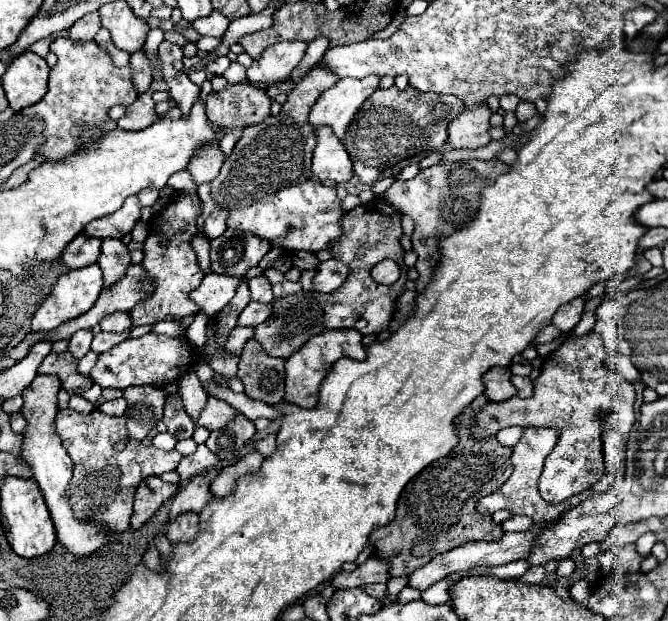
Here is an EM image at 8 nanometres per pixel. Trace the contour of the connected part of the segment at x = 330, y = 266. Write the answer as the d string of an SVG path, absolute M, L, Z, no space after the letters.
M329 259L319 263L315 277L313 277L313 289L321 291L321 293L331 293L335 289L339 289L345 279L349 275L349 267L339 261L339 259Z

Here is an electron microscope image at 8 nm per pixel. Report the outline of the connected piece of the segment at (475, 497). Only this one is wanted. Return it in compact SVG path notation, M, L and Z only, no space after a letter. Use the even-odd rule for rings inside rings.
M481 395L481 397L475 399L467 409L463 409L463 413L459 415L459 421L457 421L459 443L451 449L451 453L449 453L447 457L443 457L443 459L433 461L433 463L427 465L421 473L417 473L417 475L407 483L407 487L403 489L403 493L401 493L401 497L399 497L395 519L393 519L389 525L383 525L383 527L375 529L375 531L369 535L369 545L375 549L375 557L379 557L381 561L387 561L389 573L395 575L395 577L405 577L405 575L413 573L415 569L419 569L419 567L423 567L423 565L427 563L427 557L445 553L445 551L449 551L449 549L453 549L453 547L459 547L459 545L465 545L465 543L471 543L471 541L499 541L499 539L503 537L501 525L493 523L491 517L477 513L477 511L475 511L475 503L479 501L479 497L493 493L495 489L499 489L499 487L503 485L503 481L507 481L507 477L511 475L511 449L499 445L499 443L495 441L495 437L481 439L481 441L469 437L469 433L467 433L465 427L467 427L469 417L473 415L473 411L481 407L479 401L487 401L487 397ZM417 537L433 539L433 541L435 541L435 549L433 549L431 555L425 555L425 557L413 557L413 555L411 555L411 543L413 543L413 539L417 539Z

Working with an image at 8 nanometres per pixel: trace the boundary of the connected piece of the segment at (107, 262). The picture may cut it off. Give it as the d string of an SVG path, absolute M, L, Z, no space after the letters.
M103 239L101 255L97 261L103 271L103 289L109 289L111 285L119 283L125 277L129 263L129 251L119 239Z

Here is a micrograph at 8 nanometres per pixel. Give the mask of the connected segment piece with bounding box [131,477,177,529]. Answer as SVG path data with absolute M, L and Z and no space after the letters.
M149 477L143 481L135 493L135 511L131 517L131 527L141 529L145 521L151 519L151 515L173 495L177 493L177 485L163 483L159 477Z

